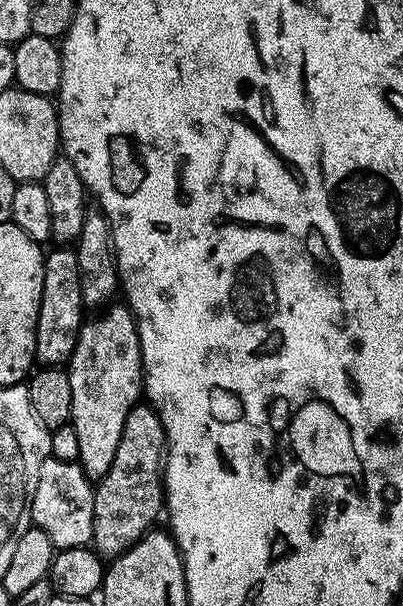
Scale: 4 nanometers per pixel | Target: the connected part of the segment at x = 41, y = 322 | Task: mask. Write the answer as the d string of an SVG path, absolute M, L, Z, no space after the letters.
M49 250L44 257L42 301L38 309L38 325L36 326L35 362L46 367L60 367L72 358L74 345L78 341L78 333L86 319L86 308L82 301L80 270L75 250L52 250L56 251Z

